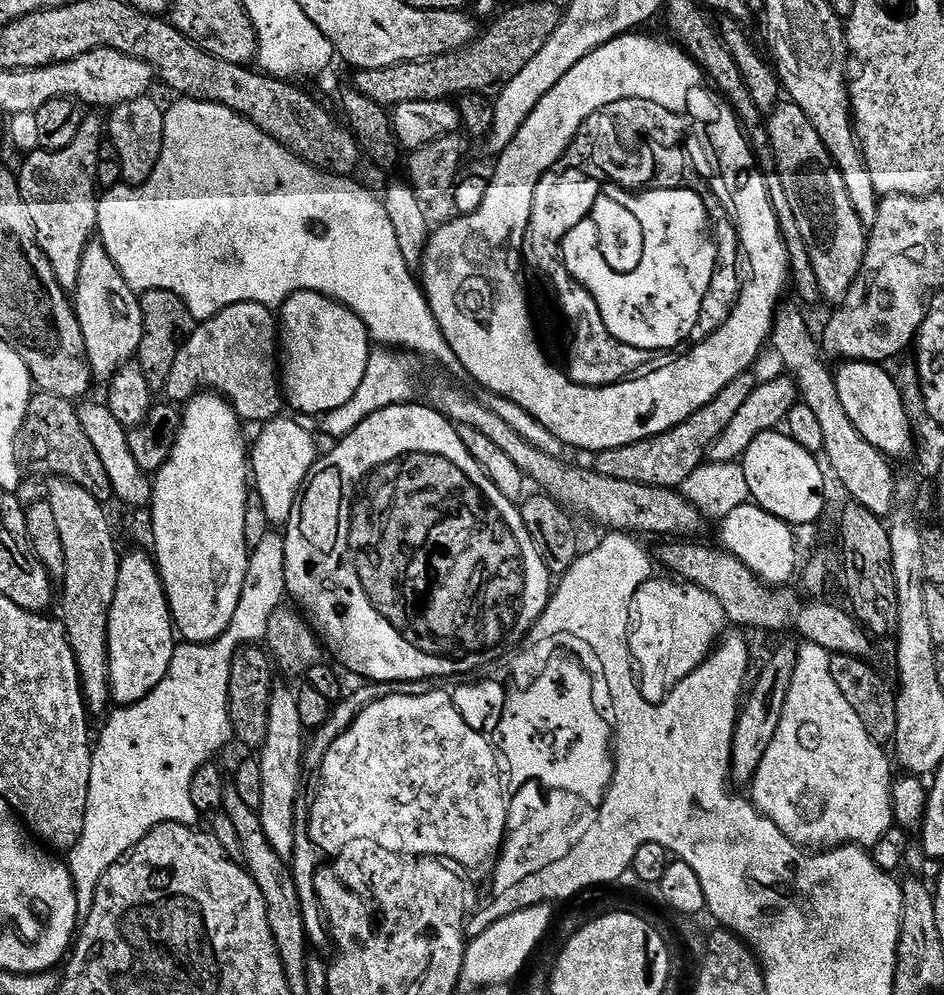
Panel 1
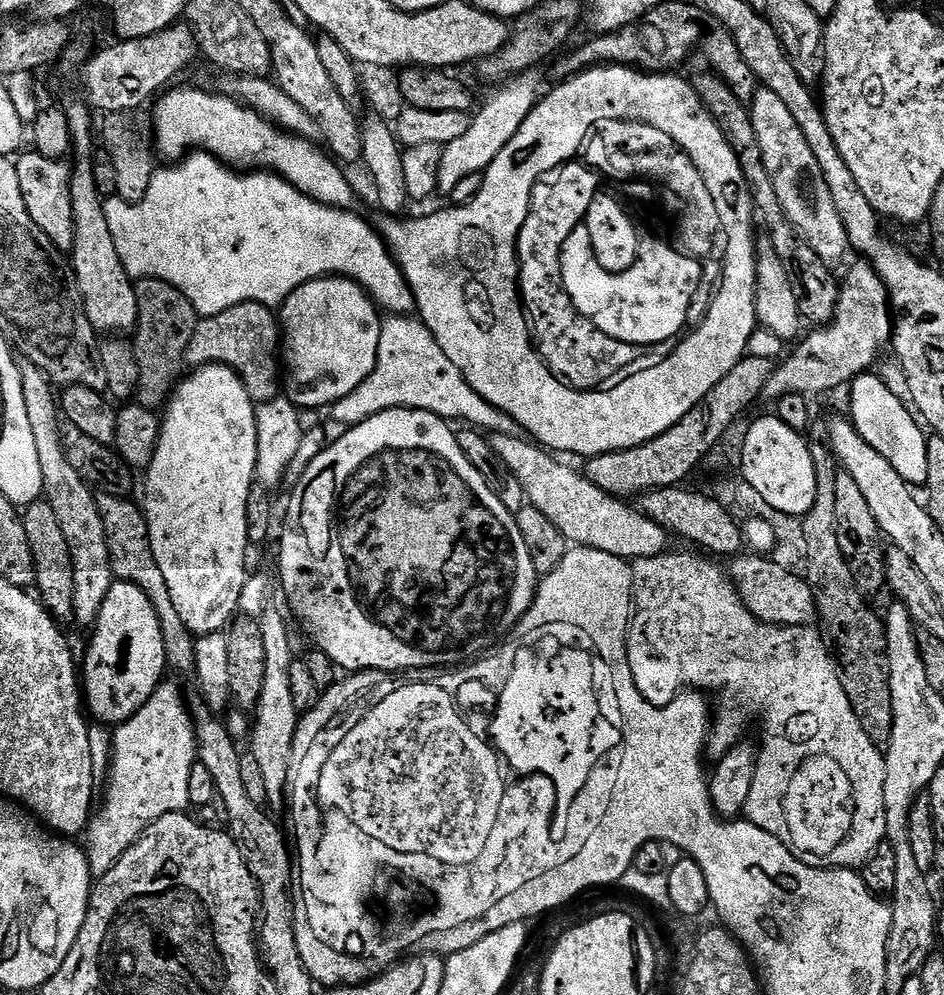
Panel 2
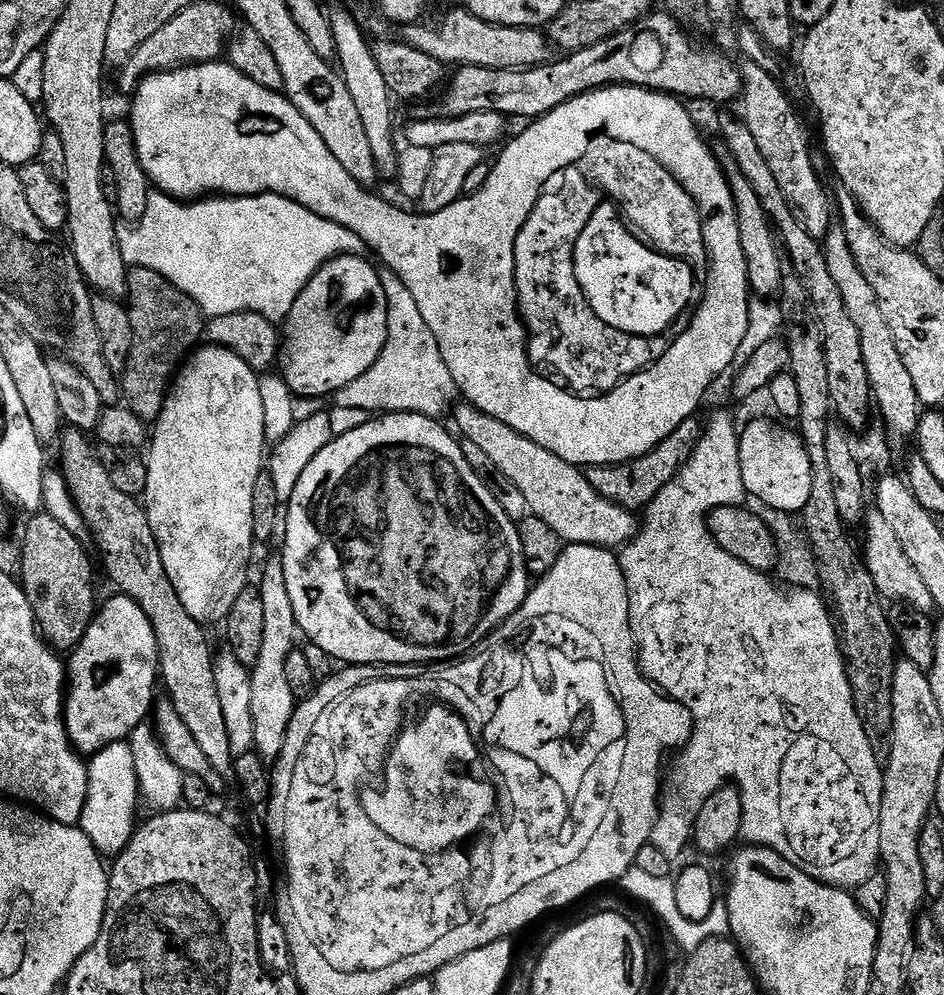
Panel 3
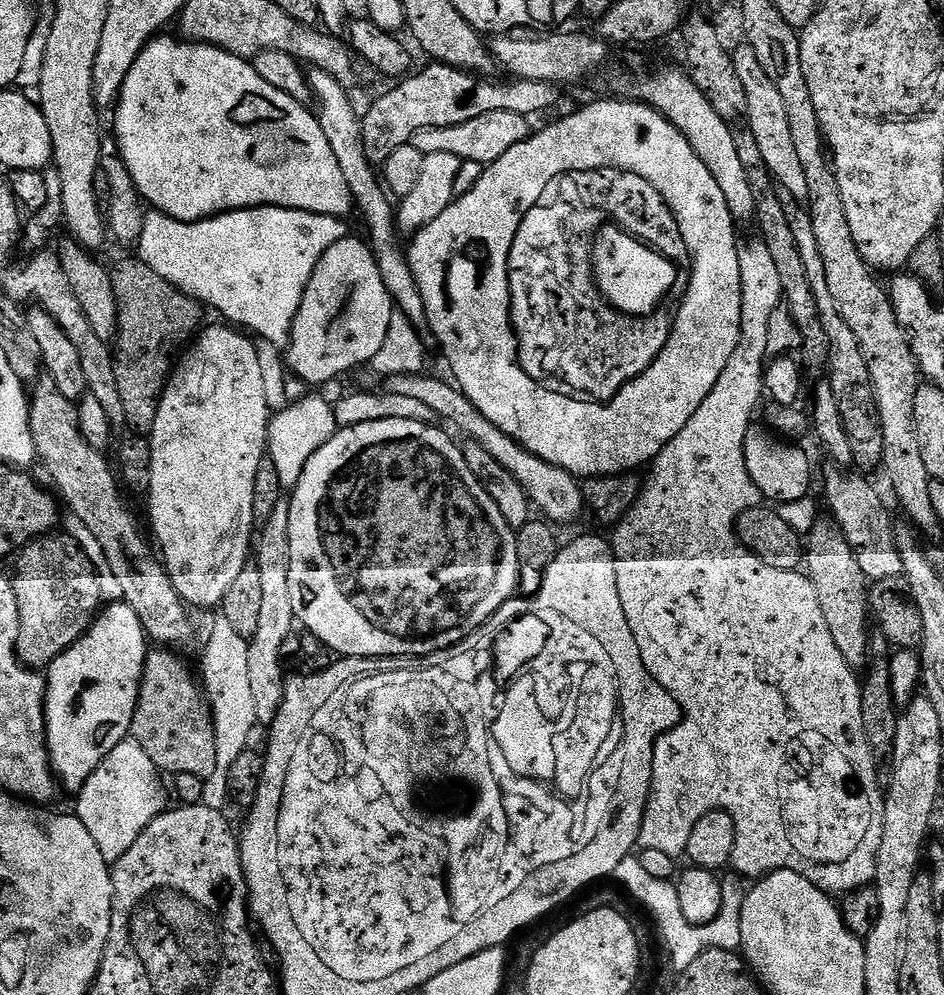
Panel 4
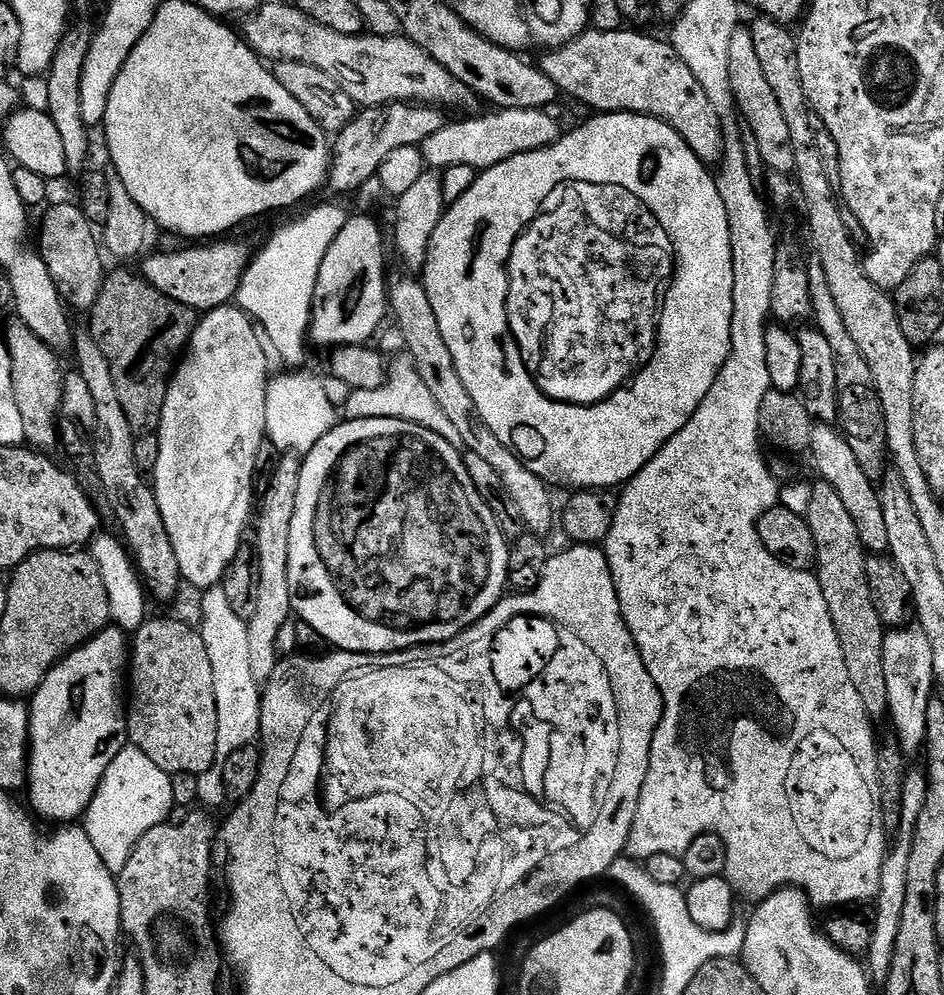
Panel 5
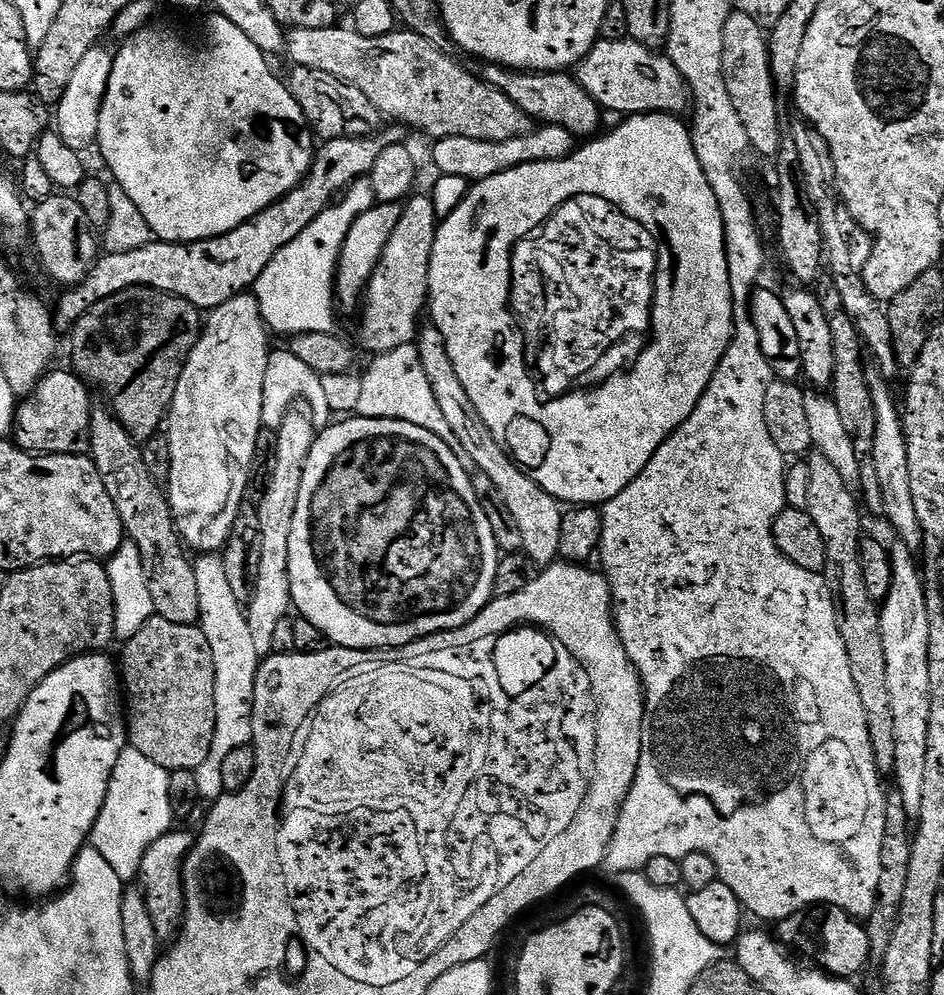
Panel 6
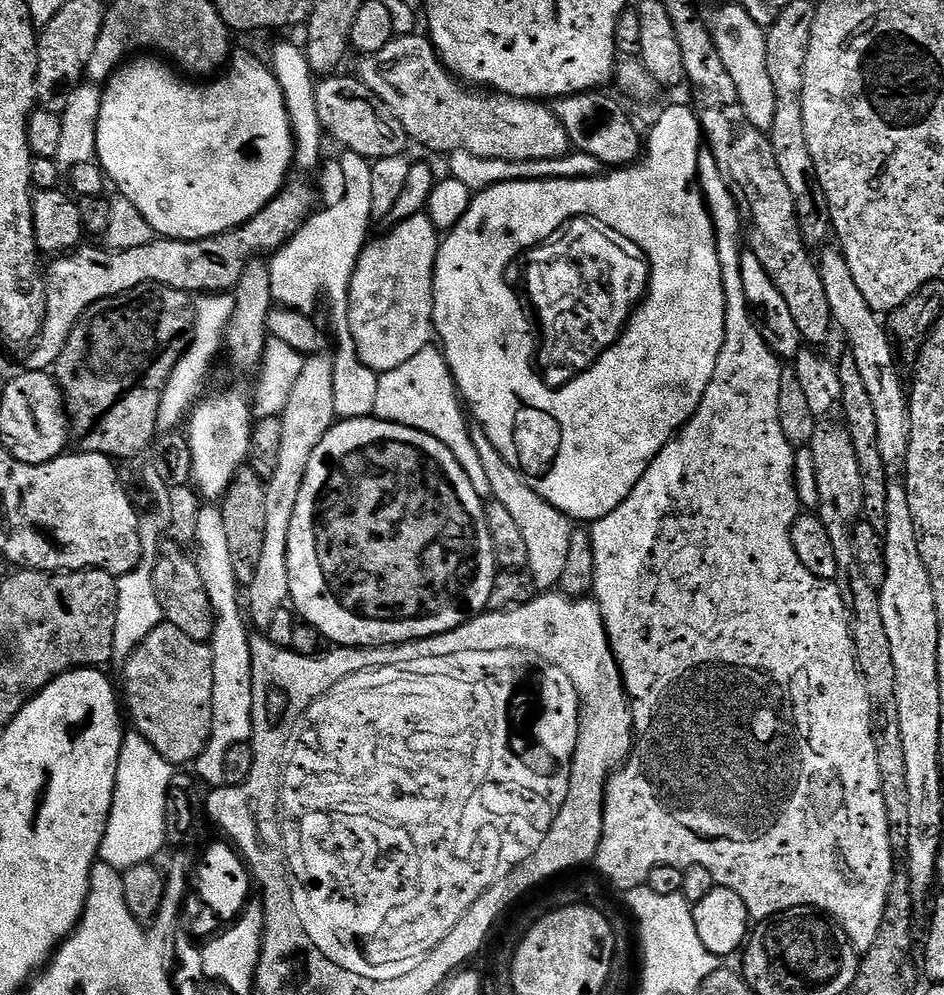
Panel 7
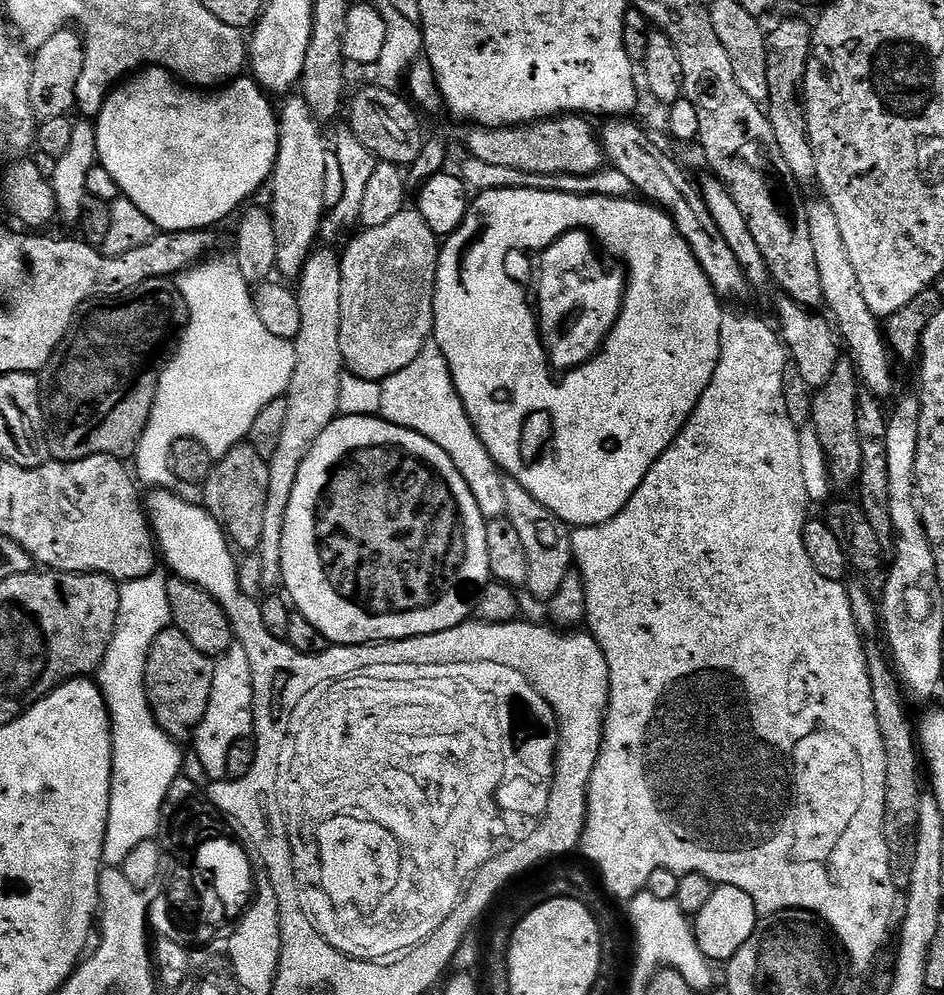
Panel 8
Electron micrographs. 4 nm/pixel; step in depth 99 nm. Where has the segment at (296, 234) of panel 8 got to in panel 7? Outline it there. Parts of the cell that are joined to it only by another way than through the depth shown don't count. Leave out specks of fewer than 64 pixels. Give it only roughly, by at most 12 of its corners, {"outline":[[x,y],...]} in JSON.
{"outline":[[292,42],[270,67],[286,102],[293,165],[315,171],[324,131],[307,53]]}

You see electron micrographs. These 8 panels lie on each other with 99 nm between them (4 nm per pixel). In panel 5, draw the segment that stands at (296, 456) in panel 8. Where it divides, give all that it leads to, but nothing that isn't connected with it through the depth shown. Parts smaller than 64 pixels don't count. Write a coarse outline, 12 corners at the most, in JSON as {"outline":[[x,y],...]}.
{"outline":[[301,461],[277,463],[254,547],[250,669],[274,674],[293,615],[288,563]]}

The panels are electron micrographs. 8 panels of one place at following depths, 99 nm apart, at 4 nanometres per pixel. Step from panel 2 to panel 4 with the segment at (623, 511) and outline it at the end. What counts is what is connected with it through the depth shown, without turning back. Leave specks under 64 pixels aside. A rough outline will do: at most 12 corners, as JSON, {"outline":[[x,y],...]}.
{"outline":[[385,376],[384,392],[418,398],[481,444],[561,526],[585,515],[577,477],[502,434],[455,383]]}

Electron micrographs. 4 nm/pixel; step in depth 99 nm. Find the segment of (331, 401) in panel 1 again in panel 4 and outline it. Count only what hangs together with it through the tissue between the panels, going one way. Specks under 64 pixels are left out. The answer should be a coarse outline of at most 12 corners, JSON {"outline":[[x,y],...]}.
{"outline":[[371,247],[318,262],[286,367],[321,386],[371,365],[394,311]]}

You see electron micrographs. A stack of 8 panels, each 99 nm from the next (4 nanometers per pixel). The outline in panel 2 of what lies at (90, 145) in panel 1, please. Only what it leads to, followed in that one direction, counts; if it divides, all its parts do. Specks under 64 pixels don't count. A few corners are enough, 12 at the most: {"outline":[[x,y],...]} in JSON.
{"outline":[[25,151],[18,186],[34,226],[74,246],[73,165]]}

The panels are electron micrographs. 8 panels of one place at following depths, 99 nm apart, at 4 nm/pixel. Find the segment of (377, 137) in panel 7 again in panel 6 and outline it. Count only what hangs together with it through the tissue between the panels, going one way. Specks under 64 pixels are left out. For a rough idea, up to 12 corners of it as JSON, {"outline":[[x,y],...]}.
{"outline":[[293,67],[292,96],[321,141],[370,136],[381,114],[362,90]]}

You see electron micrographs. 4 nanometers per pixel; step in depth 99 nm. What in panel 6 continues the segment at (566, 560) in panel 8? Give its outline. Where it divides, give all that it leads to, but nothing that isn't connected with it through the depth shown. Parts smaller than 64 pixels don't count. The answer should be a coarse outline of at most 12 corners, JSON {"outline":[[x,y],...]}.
{"outline":[[436,325],[414,343],[450,430],[498,486],[524,555],[557,563],[560,501],[490,434]]}

